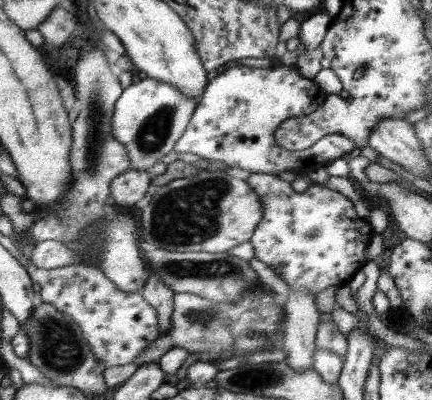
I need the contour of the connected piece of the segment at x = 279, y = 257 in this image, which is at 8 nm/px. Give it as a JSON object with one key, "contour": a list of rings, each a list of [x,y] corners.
{"contour":[[[250,173],[245,176],[245,180],[258,195],[263,208],[262,220],[250,239],[255,258],[267,263],[267,266],[288,283],[291,291],[311,292],[316,295],[331,286],[342,287],[365,264],[365,253],[373,235],[368,219],[359,217],[353,202],[347,196],[323,184],[311,184],[305,191],[297,192],[288,181],[267,173]]]}

